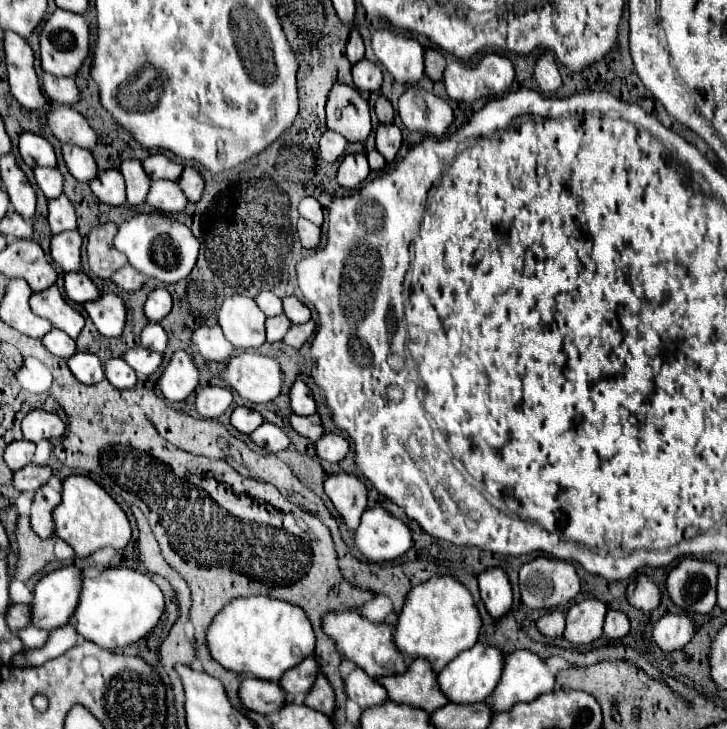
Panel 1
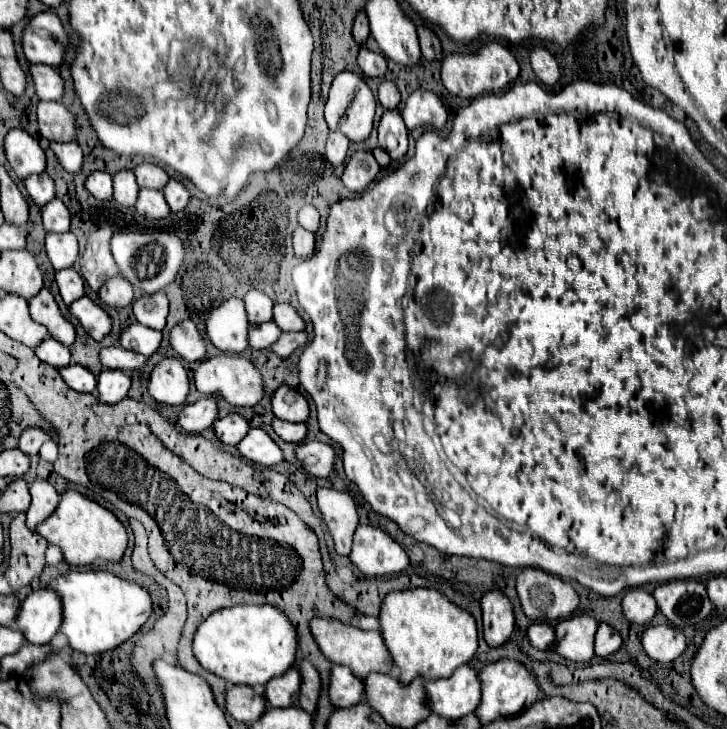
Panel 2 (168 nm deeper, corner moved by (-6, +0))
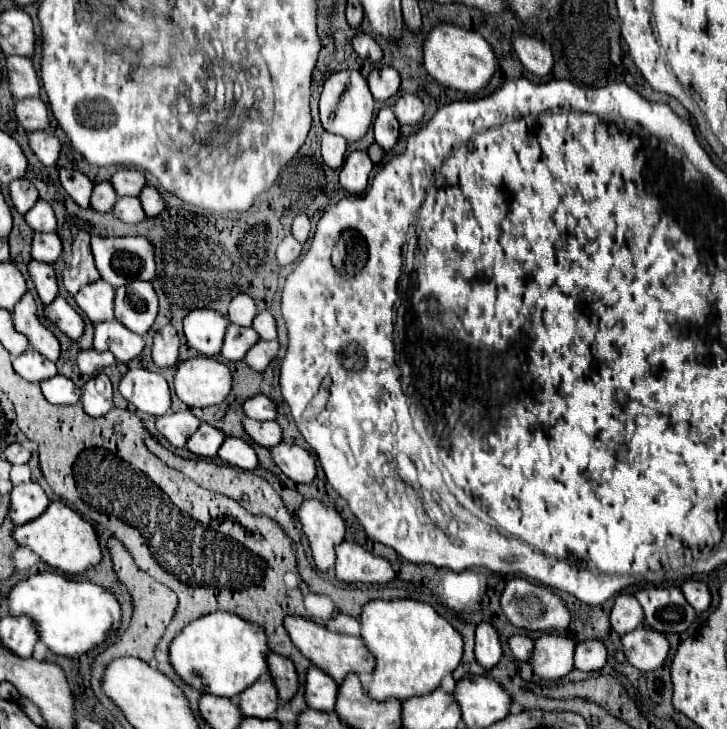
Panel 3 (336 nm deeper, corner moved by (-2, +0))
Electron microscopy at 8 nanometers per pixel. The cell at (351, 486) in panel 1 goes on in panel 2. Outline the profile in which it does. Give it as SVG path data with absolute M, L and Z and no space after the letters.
M318 489L318 511L326 523L326 529L334 541L338 555L348 555L352 547L352 535L358 527L358 513L354 499L344 491Z

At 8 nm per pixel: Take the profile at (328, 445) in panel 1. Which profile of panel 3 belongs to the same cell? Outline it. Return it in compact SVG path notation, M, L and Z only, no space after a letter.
M278 443L270 449L274 463L286 477L298 483L312 483L316 479L316 457L300 445Z

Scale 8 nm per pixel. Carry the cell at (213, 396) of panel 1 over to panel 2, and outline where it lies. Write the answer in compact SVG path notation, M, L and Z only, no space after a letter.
M208 397L208 399L200 399L192 405L186 405L178 413L178 425L184 429L184 433L196 435L196 433L202 433L204 429L212 427L216 417L218 417L216 399Z

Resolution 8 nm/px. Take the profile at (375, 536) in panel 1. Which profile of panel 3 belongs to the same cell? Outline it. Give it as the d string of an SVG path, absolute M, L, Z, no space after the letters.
M342 541L336 547L336 577L344 583L388 583L396 577L396 571L388 559L370 553L362 543Z

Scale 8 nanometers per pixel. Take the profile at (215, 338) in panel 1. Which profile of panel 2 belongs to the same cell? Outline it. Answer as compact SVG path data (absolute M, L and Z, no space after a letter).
M190 319L178 323L170 331L170 347L176 351L176 357L196 363L202 361L206 355L206 339L202 333L194 327Z

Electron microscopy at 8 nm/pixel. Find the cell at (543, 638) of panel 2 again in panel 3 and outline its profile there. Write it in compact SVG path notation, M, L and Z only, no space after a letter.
M514 635L510 637L510 649L514 653L516 659L520 661L528 661L532 657L532 651L534 651L534 639L532 637L526 637L526 635Z

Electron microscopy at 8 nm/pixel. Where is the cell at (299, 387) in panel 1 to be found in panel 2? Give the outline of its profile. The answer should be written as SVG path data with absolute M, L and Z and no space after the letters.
M280 385L276 393L270 399L272 413L278 419L290 421L290 423L304 423L308 419L308 403L302 393L288 385Z

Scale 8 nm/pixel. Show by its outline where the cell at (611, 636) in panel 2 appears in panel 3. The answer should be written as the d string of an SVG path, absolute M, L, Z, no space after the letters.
M588 639L576 645L574 663L580 671L598 671L606 663L606 647L602 641Z

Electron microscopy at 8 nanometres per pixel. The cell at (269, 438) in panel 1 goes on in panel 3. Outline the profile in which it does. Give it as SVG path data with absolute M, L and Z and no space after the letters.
M226 437L224 445L218 451L218 457L222 457L226 463L236 465L246 471L254 471L260 467L254 443L240 439L240 437Z

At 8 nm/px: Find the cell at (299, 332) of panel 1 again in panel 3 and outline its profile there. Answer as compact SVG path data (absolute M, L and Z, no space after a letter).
M258 341L248 351L244 361L256 371L264 371L268 367L268 363L278 355L278 351L280 351L280 343L278 341Z

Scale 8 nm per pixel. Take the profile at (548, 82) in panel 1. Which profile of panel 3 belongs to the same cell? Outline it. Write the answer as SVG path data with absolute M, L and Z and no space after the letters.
M514 37L512 45L514 45L514 51L516 51L518 59L522 61L522 65L528 71L532 71L534 75L544 77L552 71L554 57L552 57L550 45L538 41L536 37Z

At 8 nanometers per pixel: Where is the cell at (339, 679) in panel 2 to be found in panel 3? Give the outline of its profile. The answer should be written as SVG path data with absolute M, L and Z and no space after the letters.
M310 667L306 675L306 703L312 709L318 711L332 711L336 705L336 695L338 695L340 685L324 671L318 667Z

